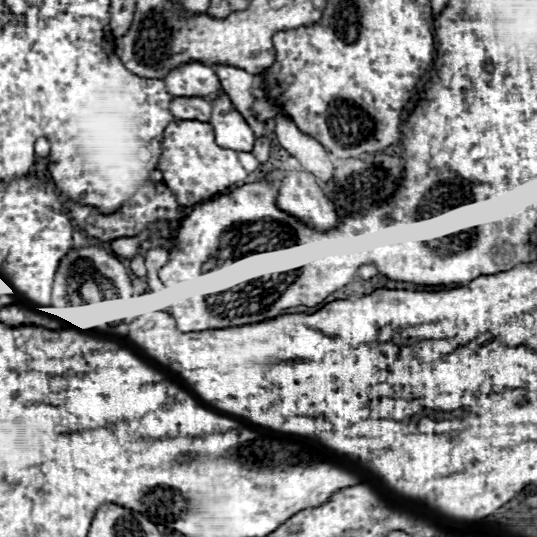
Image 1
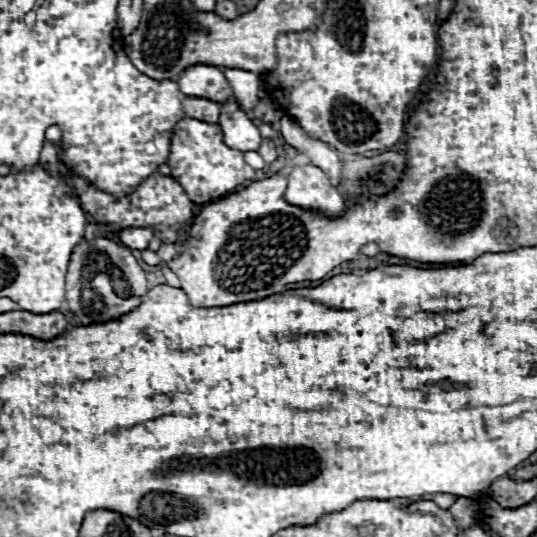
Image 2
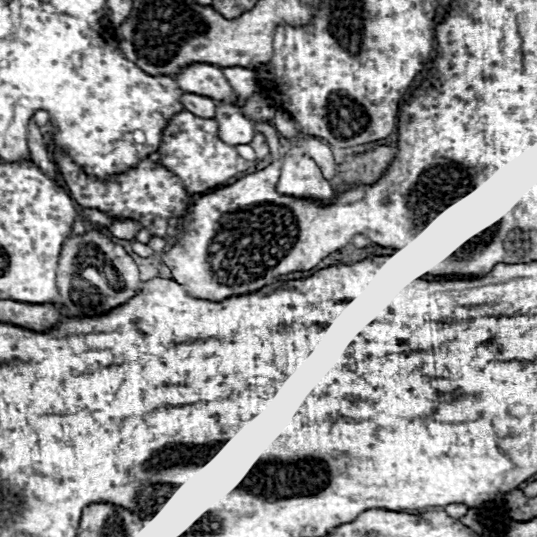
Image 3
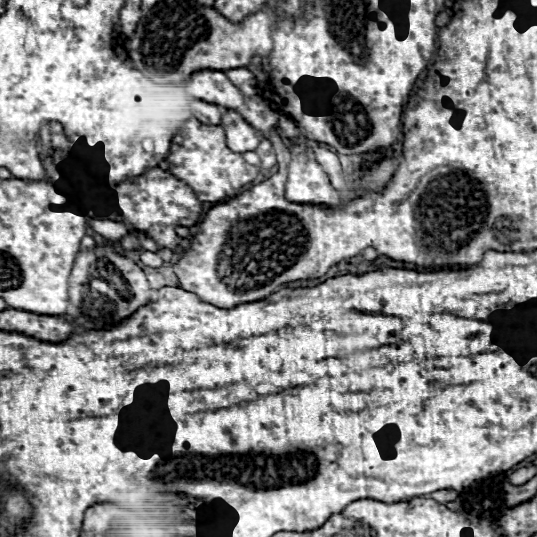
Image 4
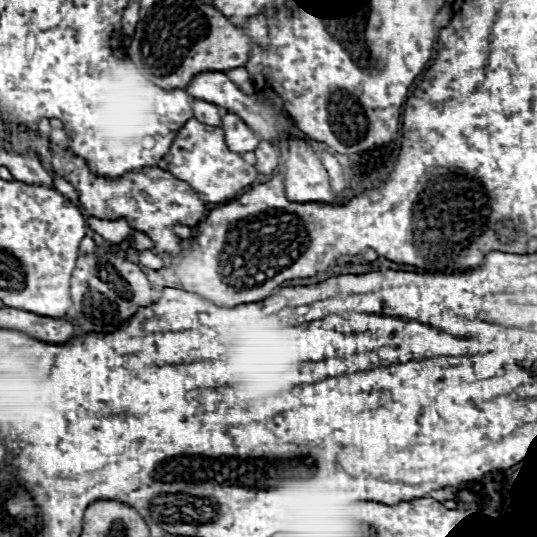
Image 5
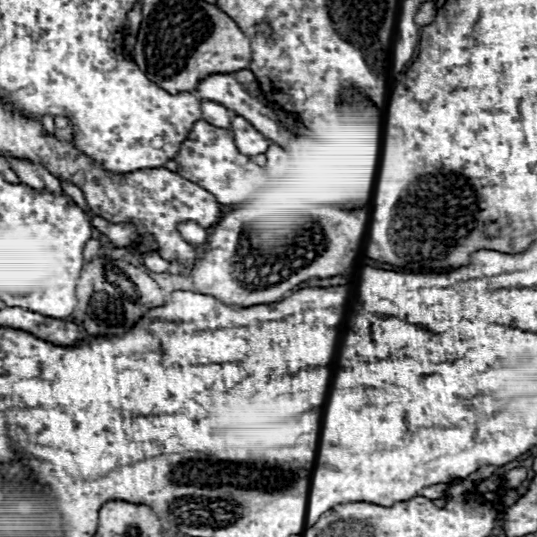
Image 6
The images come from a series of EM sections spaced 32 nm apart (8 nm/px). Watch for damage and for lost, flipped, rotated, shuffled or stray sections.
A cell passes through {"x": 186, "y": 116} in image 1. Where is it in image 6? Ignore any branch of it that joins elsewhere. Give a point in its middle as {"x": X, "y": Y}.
{"x": 219, "y": 116}

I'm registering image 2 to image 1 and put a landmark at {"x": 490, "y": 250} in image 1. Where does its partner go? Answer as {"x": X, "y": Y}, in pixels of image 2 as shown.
{"x": 494, "y": 228}

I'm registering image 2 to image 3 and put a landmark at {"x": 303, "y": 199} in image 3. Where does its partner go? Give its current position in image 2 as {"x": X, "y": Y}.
{"x": 312, "y": 208}

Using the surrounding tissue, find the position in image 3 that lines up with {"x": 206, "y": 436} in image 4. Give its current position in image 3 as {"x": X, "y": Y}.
{"x": 197, "y": 426}

